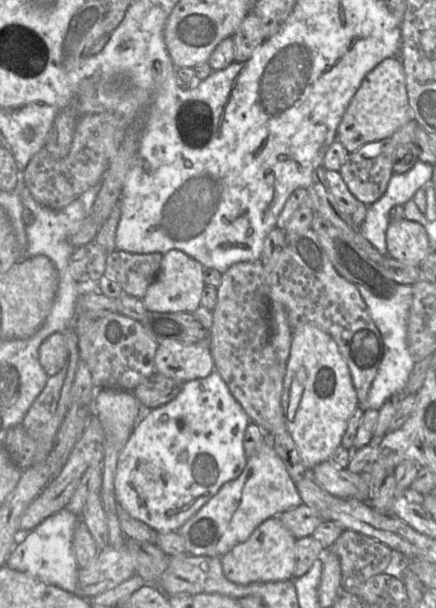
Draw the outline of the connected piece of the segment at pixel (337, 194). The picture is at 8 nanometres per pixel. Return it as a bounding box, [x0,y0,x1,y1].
[326,170,368,227]

